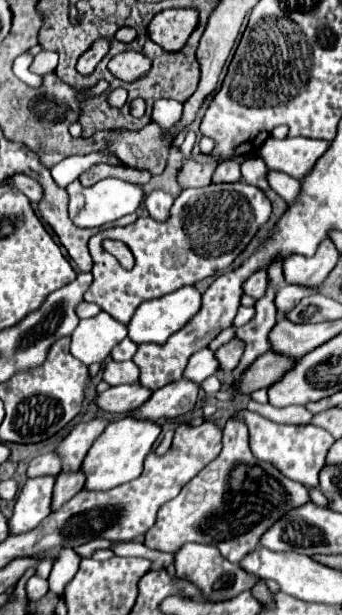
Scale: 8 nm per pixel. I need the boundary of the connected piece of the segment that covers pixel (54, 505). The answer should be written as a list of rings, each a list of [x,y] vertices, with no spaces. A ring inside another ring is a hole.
[[[81,471],[75,473],[59,473],[55,489],[53,489],[53,501],[51,501],[51,511],[61,509],[71,497],[75,497],[85,483],[85,475]]]

